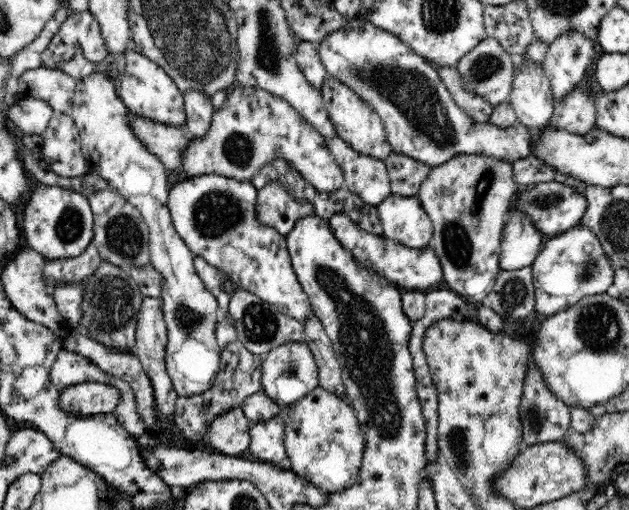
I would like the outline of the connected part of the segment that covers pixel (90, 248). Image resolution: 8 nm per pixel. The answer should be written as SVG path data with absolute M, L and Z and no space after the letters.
M93 241L86 246L86 250L74 258L49 259L44 266L43 279L46 280L48 292L52 295L56 280L63 282L85 282L100 267L104 259L100 256Z

